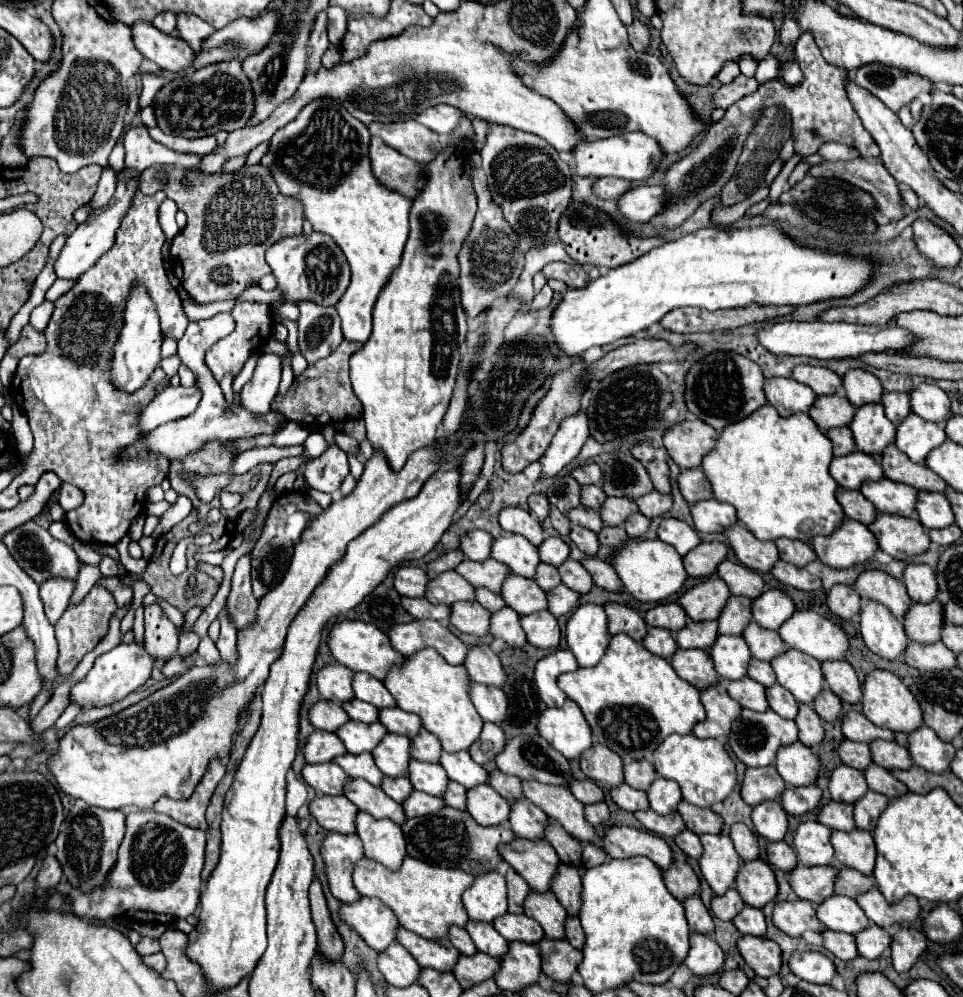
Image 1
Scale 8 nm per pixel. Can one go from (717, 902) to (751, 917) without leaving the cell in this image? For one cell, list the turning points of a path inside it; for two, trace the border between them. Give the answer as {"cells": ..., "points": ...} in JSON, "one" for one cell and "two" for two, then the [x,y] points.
{"cells":"two","points":[[732,921],[733,918],[746,905]]}

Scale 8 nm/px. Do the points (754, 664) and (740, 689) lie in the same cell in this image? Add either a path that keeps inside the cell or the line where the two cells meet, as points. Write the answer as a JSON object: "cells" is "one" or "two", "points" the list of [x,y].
{"cells":"two","points":[[746,675],[749,676],[749,678],[752,678],[753,680],[759,682],[759,684],[762,684],[766,689]]}

